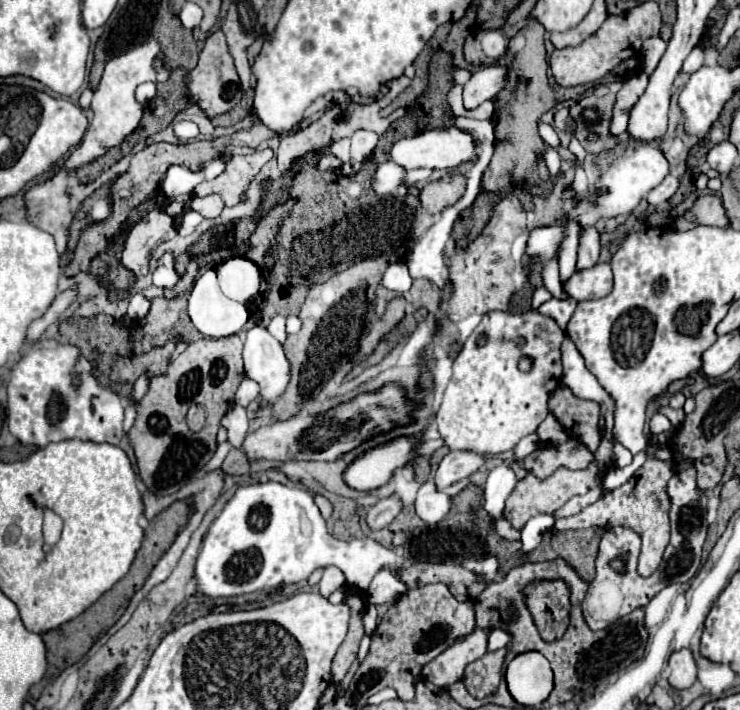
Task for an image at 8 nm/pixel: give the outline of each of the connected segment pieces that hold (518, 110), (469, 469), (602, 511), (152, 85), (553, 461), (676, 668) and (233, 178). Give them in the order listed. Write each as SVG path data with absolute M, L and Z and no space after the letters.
M528 20L526 26L518 32L516 38L512 38L508 46L508 68L510 76L514 80L512 90L502 90L494 98L494 106L498 112L494 136L502 146L496 148L492 162L488 170L482 176L480 192L492 192L498 196L510 194L514 190L530 190L532 186L546 184L550 180L548 166L542 160L542 154L548 150L548 144L538 136L536 124L540 116L552 108L554 102L574 98L572 88L556 88L552 90L548 86L546 70L548 70L548 60L546 60L546 48L544 48L544 26L540 22Z
M454 450L454 452L446 454L438 466L438 472L436 472L438 490L442 490L450 484L456 484L460 480L466 480L484 462L486 462L486 458L478 452L472 452L472 450Z
M646 460L646 464L620 488L612 490L612 492L606 492L602 496L602 500L594 502L592 506L586 506L580 514L576 516L570 516L570 518L562 518L562 520L556 520L554 528L558 530L584 530L584 528L592 528L592 526L624 526L624 528L632 528L640 538L642 538L642 548L644 552L640 552L640 558L638 558L638 574L640 576L650 576L656 572L656 568L662 564L662 556L664 556L664 550L670 542L670 522L668 522L668 498L666 498L666 482L670 480L670 474L674 474L674 466L670 462L658 462L658 460Z
M144 82L136 88L136 100L146 106L156 96L156 82Z
M540 442L538 448L526 460L522 460L522 464L526 470L532 470L536 478L546 480L560 468L586 470L590 464L596 462L594 452L590 452L588 448L578 448L578 450L572 448L574 448L572 442L564 442L558 446Z
M688 648L674 652L670 656L668 668L670 668L668 682L676 690L686 690L694 684L694 680L696 680L696 662L694 662L692 652Z
M232 158L218 178L200 182L194 192L196 196L208 196L218 192L226 206L232 208L244 200L250 182L268 160L270 158Z

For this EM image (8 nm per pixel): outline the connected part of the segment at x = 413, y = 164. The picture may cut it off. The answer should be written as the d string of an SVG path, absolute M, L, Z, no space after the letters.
M450 126L444 130L420 132L412 138L402 138L392 146L390 156L394 162L398 162L408 170L410 168L456 168L460 164L466 164L478 158L478 148L480 148L480 142L470 132Z

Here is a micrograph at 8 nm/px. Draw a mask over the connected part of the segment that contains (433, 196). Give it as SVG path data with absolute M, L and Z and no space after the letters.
M446 176L440 182L428 184L422 194L420 202L422 208L426 208L430 214L440 214L444 208L456 204L466 190L466 178L462 176Z

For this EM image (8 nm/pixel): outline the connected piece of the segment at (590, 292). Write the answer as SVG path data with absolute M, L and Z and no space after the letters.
M596 264L588 270L576 270L562 282L564 292L574 300L602 298L612 290L612 270L608 264Z

